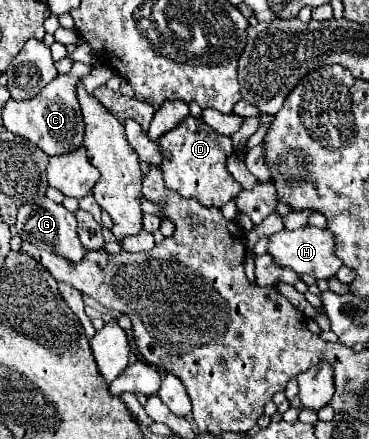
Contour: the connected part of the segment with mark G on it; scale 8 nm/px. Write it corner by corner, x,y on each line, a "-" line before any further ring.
47,197
39,203
25,203
17,213
17,233
25,243
37,245
45,251
51,251
55,255
63,255
71,263
79,263
83,259
83,253
87,251
77,237
77,219
73,213
69,213
63,205
57,205
49,201

